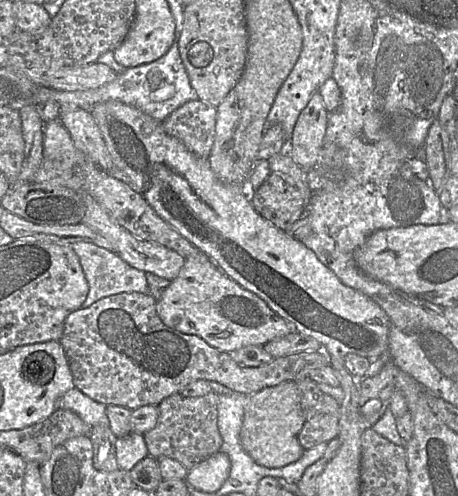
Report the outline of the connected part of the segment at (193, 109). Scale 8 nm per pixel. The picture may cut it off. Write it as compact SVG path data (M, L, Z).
M200 99L184 103L165 120L163 129L193 154L209 157L216 133L217 107Z

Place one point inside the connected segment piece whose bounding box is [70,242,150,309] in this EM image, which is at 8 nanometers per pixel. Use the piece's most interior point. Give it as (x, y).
(107, 274)

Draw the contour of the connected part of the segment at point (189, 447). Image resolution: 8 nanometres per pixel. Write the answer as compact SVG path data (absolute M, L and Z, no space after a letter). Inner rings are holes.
M214 392L193 398L173 394L163 399L158 405L155 427L143 434L148 455L155 459L171 458L190 470L219 451L222 439L217 426L217 404L218 395Z

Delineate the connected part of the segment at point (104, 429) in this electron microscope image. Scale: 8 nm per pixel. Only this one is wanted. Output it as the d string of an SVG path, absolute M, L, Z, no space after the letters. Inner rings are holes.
M98 424L90 428L89 439L93 446L93 463L98 470L111 472L119 469L115 457L117 437L109 426Z

